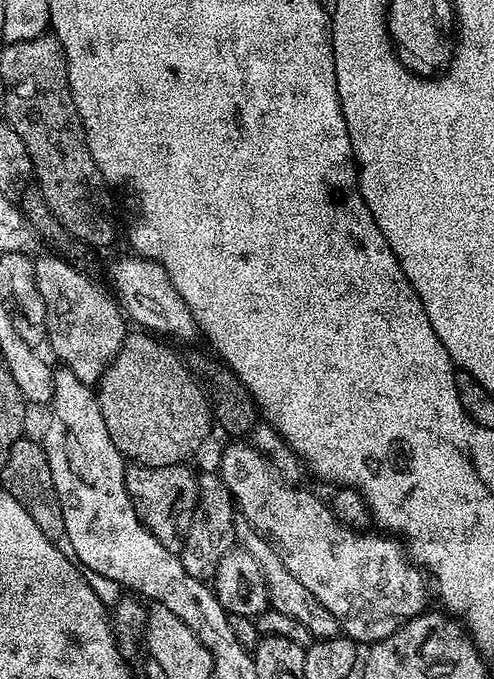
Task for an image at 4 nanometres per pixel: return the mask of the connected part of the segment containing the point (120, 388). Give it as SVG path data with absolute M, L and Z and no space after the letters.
M144 330L136 331L140 332L129 331L125 335L116 356L109 361L98 381L96 401L100 403L102 422L106 422L110 442L114 442L125 461L143 464L145 468L184 464L207 438L208 427L213 427L208 398L179 355L175 356L166 345L159 344L155 335Z

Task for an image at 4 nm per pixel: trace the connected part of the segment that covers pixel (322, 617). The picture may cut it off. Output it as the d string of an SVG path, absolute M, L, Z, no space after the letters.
M243 518L237 519L234 525L234 536L238 541L239 547L248 551L258 562L268 587L268 602L273 613L275 611L281 612L282 615L289 616L292 620L297 620L312 635L312 638L341 635L342 629L334 614L314 594L310 594L309 590L306 590L306 587L302 586L297 578L294 578L287 566L283 564L283 560L276 548L261 533L257 532L247 520Z

